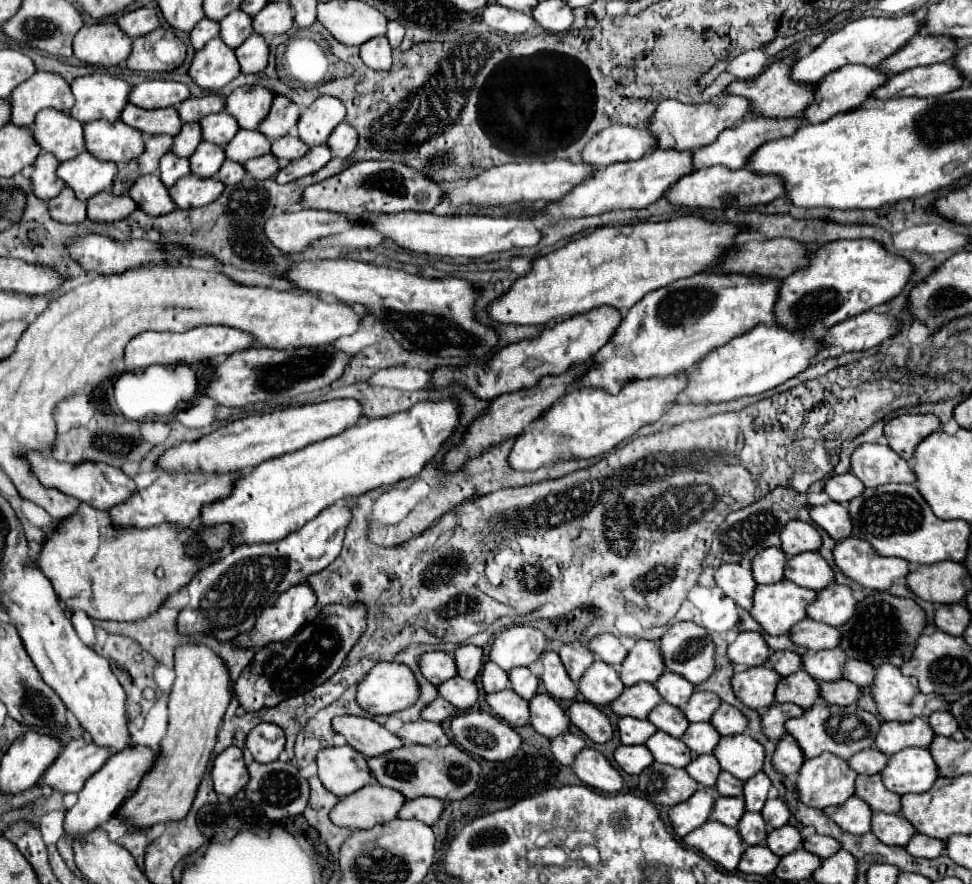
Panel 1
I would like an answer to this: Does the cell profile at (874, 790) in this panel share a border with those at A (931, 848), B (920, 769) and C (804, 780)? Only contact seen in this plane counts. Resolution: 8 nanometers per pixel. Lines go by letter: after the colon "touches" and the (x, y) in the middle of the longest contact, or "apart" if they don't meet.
A: apart
B: touches (886, 787)
C: touches (854, 784)

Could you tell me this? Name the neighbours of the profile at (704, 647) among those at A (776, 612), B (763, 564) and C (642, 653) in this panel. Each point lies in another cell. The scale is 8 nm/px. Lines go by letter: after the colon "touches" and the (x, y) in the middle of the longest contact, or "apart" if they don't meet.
A: apart
B: apart
C: touches (662, 656)

